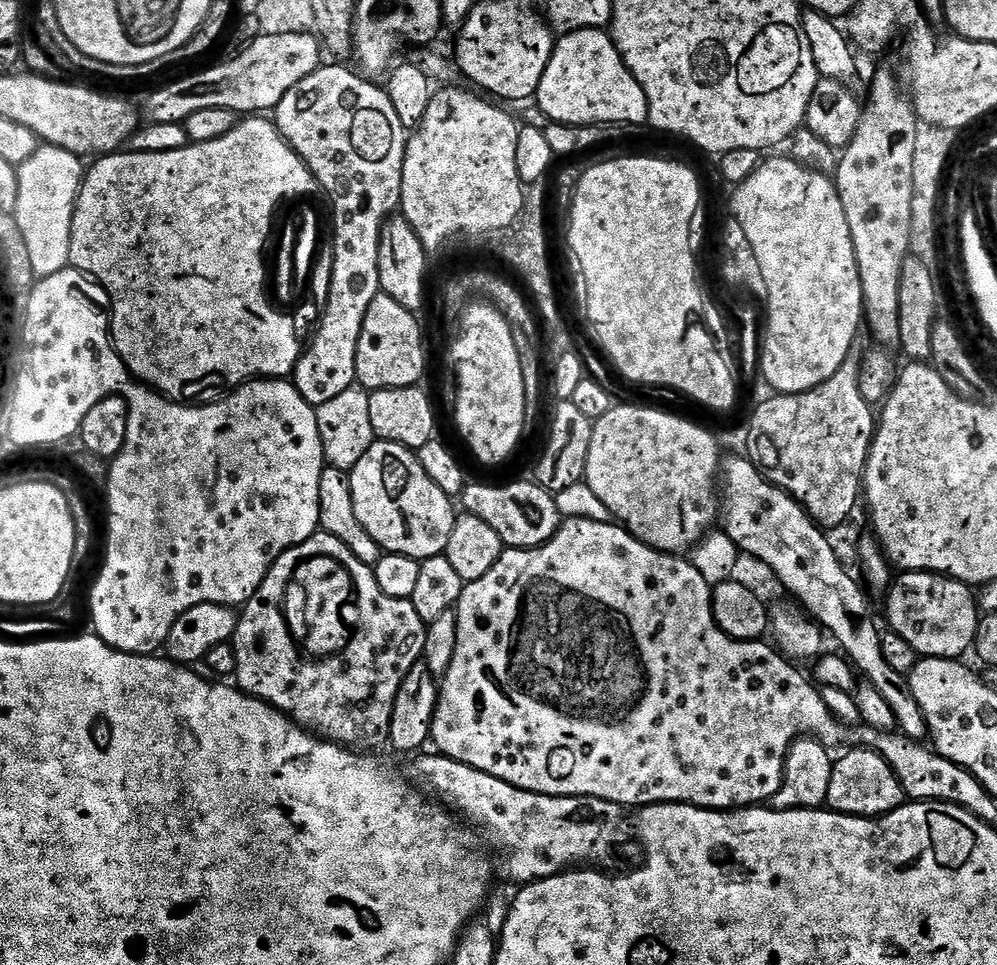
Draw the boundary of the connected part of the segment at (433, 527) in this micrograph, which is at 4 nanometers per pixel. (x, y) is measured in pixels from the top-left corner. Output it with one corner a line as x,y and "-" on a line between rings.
376,440
358,458
348,481
358,522
385,553
402,554
418,561
447,553
458,512
452,509
453,497
430,482
430,474
422,470
420,457
413,449

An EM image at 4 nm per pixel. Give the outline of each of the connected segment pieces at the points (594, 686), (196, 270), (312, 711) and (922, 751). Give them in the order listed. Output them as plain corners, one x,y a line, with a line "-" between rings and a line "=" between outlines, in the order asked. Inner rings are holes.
578,518
577,520
565,519
554,534
554,538
550,538
537,548
505,547
504,553
498,558
498,562
494,562
494,566
490,566
490,570
486,570
486,574
482,574
482,578
467,581
462,594
458,598
455,607
457,614
457,645
454,646
453,661
450,662
449,670
439,681
439,696
432,720
484,720
484,724
480,724
480,732
484,732
484,736
488,736
488,740
472,740
472,744
480,744
480,752
476,752
476,756
480,756
480,760
484,760
484,756
488,756
488,760
484,760
484,768
496,768
496,772
500,772
500,780
505,780
508,784
513,784
515,788
521,788
527,792
537,792
539,796
575,796
577,798
587,798
592,802
605,800
608,806
619,805
622,800
638,802
645,794
667,794
670,798
683,800
687,803
694,802
699,806
725,805
728,807
738,802
747,802
750,798
766,798
781,785
783,764
786,762
788,754
793,751
792,743
798,737
798,734
815,732
817,735
816,740
823,747
836,750
840,748
839,744
844,740
845,725
837,720
836,715
826,706
823,691
809,677
808,681
796,669
799,667
785,659
771,643
768,643
768,645
760,640
735,640
721,630
712,613
713,585
706,582
706,578
698,571
691,559
684,559
688,558
671,552
659,552
657,548
644,544
637,536
632,535
627,528
619,523
598,522
597,520
587,520
586,518
=
268,118
241,119
236,128
230,130
230,134
210,142
189,142
184,148
165,152
121,150
99,157
93,164
96,165
84,173
84,181
80,184
80,193
76,199
68,262
71,267
92,277
108,291
110,335
129,373
149,389
168,398
183,397
180,395
191,388
212,388
216,380
239,386
253,378
291,377
302,355
302,342
292,340
292,324
288,324
284,316
268,312
268,304
264,304
264,292
260,292
260,244
264,244
264,232
268,232
268,212
272,212
272,204
276,204
276,200
281,200
287,192
304,192
304,188
308,188
308,184
312,184
316,177
300,156
296,155
291,143
285,137
284,140
280,137
279,130
=
317,530
306,542
286,549
273,562
262,586
247,604
243,605
236,622
236,632
230,641
236,655
234,680
240,691
255,696
257,700
265,700
300,725
305,732
349,750
372,750
377,747
374,742
346,742
354,740
360,732
360,720
356,718
360,716
360,712
358,708
354,708
354,700
346,700
346,694
342,694
350,686
346,680
340,680
340,670
314,670
316,666
336,660
340,656
296,656
290,640
308,638
308,628
318,628
318,614
322,602
318,600
318,590
300,586
300,572
302,568
306,568
304,562
308,558
312,558
312,562
322,560
320,554
340,558
350,566
358,584
362,626
364,632
368,632
366,638
370,638
370,614
376,614
376,626
392,624
392,628
396,628
390,656
412,656
417,661
423,657
428,629
422,618
418,618
418,610
414,610
412,601
382,594
382,586
378,586
373,565
358,562
358,558
350,554
350,549
343,542
338,542
338,538
-
292,576
296,580
296,586
290,586
=
865,727
863,743
880,752
882,758
890,764
902,782
905,797
912,802
935,802
937,804
957,804
967,812
976,812
976,792
980,788
980,780
972,772
962,766
950,762
945,756
937,754
931,747
912,740
906,735
891,732
878,732

